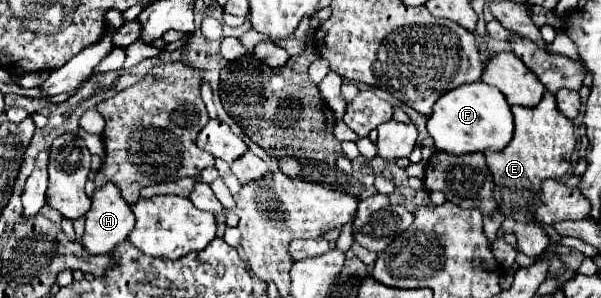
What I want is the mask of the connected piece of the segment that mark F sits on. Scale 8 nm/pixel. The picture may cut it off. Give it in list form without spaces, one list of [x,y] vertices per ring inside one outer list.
[[[482,80],[458,86],[444,94],[432,110],[432,116],[426,124],[434,146],[440,152],[448,154],[470,154],[470,152],[484,152],[484,150],[500,150],[508,146],[514,132],[514,118],[510,112],[508,102],[504,100],[502,92],[494,86],[484,84]]]

